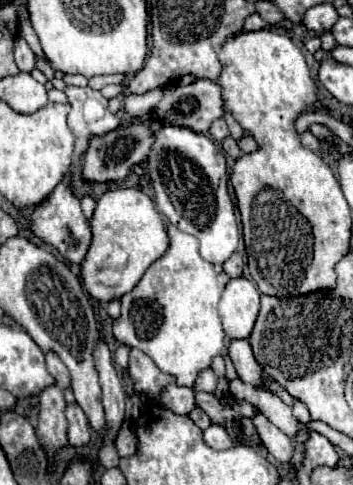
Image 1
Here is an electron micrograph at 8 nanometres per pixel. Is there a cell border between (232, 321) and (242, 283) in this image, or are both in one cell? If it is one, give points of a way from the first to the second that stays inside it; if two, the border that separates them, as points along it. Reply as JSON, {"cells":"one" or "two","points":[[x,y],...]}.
{"cells":"one","points":[[232,301]]}

